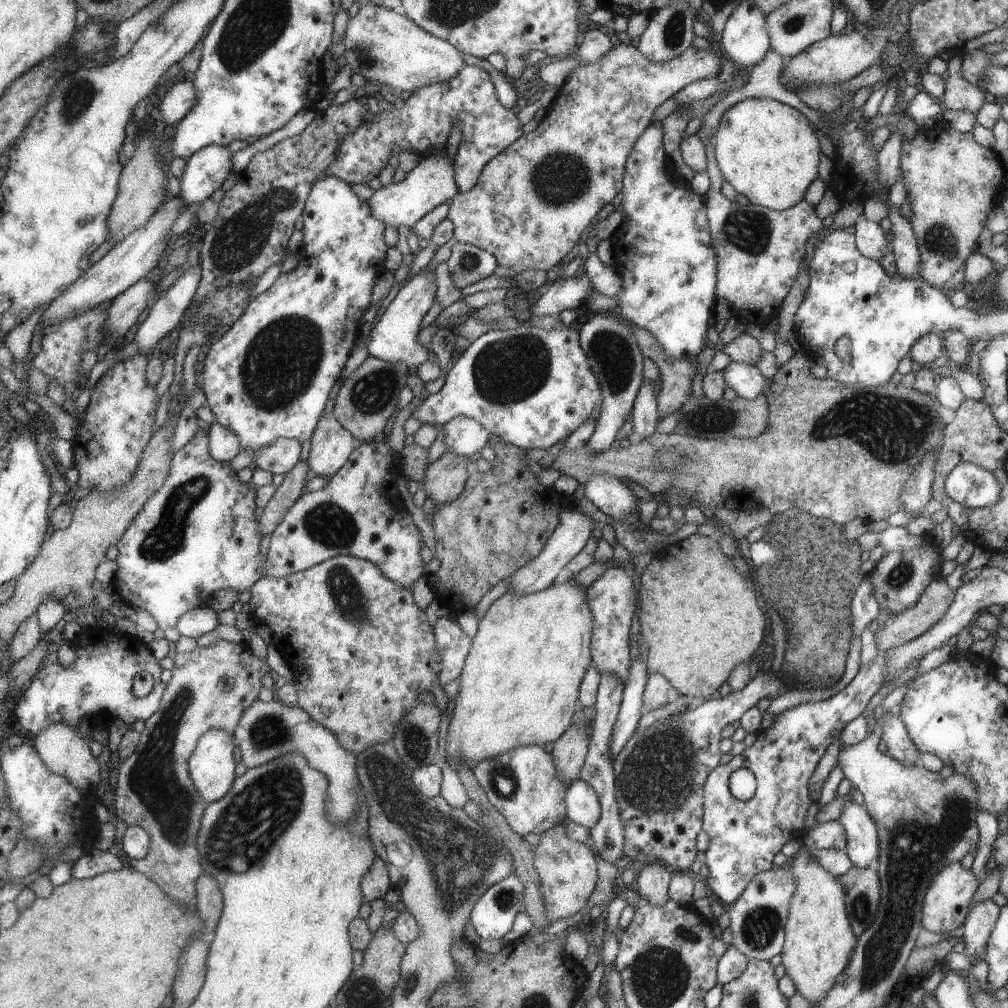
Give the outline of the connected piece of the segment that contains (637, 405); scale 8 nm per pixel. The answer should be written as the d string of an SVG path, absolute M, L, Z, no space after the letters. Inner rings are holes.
M642 380L631 412L631 422L633 434L637 434L643 439L654 432L655 422L657 422L657 394L660 386L655 386L653 382Z

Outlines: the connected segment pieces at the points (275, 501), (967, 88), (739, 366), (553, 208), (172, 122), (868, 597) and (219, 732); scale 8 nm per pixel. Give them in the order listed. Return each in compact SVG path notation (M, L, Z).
M297 460L293 464L292 470L283 474L283 482L276 486L273 496L267 501L259 518L261 536L275 530L277 523L285 516L289 507L302 493L307 470L308 463L305 460Z
M959 54L951 56L947 61L945 87L939 104L942 110L965 111L975 115L989 97L984 90L966 82L960 76L961 64L962 58Z
M729 361L720 371L723 372L726 386L729 386L737 397L753 399L762 391L767 392L769 380L762 377L753 365Z
M620 43L611 45L611 50L597 58L595 62L575 66L573 72L567 76L567 80L557 88L555 96L548 103L548 108L545 108L544 115L537 123L537 127L533 131L525 133L520 139L517 139L505 148L504 151L501 151L499 155L489 160L480 172L480 176L473 188L465 192L457 192L457 194L453 196L451 206L449 206L446 216L451 220L451 224L453 224L453 240L469 243L470 245L492 253L492 255L496 257L498 264L516 273L520 273L524 270L547 271L552 266L558 264L561 258L573 248L573 244L577 242L579 234L583 232L583 228L587 226L587 222L595 216L595 212L601 210L605 204L609 204L609 202L615 198L615 194L621 190L624 180L624 164L627 162L628 155L631 154L632 147L635 146L636 140L639 139L644 130L648 128L649 120L651 120L651 116L653 116L653 110L666 98L675 95L680 88L687 86L687 84L691 84L695 82L695 80L715 78L720 72L721 62L720 50L719 52L715 52L715 50L712 50L711 46L704 50L690 45L683 50L679 56L675 56L675 58L671 58L671 60L652 62L636 49L634 43Z
M185 77L184 82L173 84L171 89L161 98L159 104L159 116L165 126L174 127L186 116L191 110L192 105L196 102L195 86L191 78Z
M867 574L852 600L853 633L860 636L866 624L874 623L880 607L872 594L870 576Z
M211 728L200 736L197 740L196 748L192 752L191 758L188 759L188 772L192 778L193 784L196 786L197 792L200 793L201 800L205 802L215 802L220 799L221 796L227 794L232 788L231 782L234 782L233 778L233 740L234 734L231 732L225 732L223 728Z

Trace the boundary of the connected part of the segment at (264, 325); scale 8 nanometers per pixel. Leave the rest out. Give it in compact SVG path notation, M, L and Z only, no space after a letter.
M324 176L320 178L312 188L312 194L309 195L305 203L304 214L301 215L300 231L302 233L304 252L299 256L298 262L290 272L285 274L279 273L275 281L267 288L267 290L257 294L250 302L248 302L243 314L230 327L229 330L217 340L211 341L203 350L200 360L203 362L203 384L202 391L205 395L207 408L215 415L215 422L221 426L229 428L237 438L239 438L239 450L251 450L251 454L266 444L272 442L279 437L295 439L301 443L311 438L317 420L327 404L327 398L331 388L335 386L337 378L339 378L341 369L349 358L349 352L355 344L355 336L357 336L357 320L361 318L361 314L365 312L367 304L371 301L371 293L375 279L379 276L383 268L383 260L387 246L383 242L383 224L375 216L372 216L372 210L369 209L368 200L361 200L352 190L352 186L347 184L345 180L341 180L337 176Z

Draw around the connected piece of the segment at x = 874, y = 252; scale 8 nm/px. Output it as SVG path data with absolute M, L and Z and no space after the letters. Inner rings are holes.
M855 215L852 232L856 248L863 256L878 261L887 252L889 244L877 223L868 222L863 215Z

